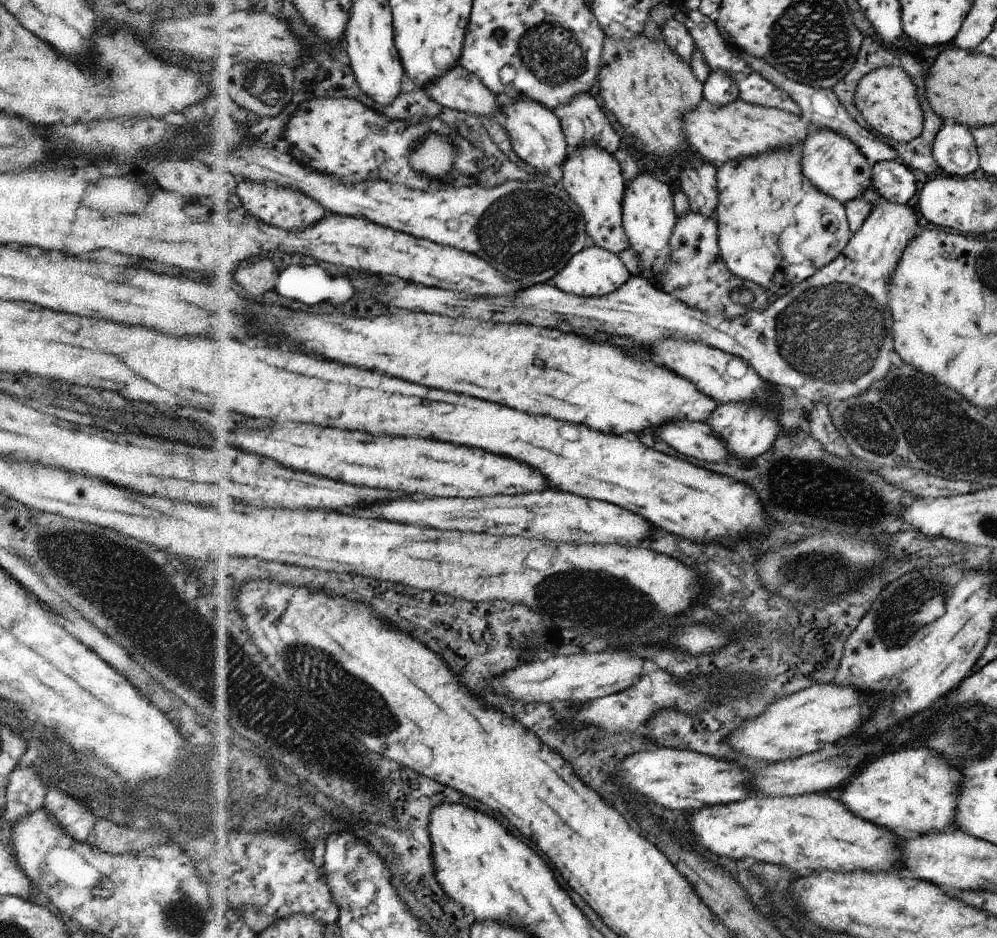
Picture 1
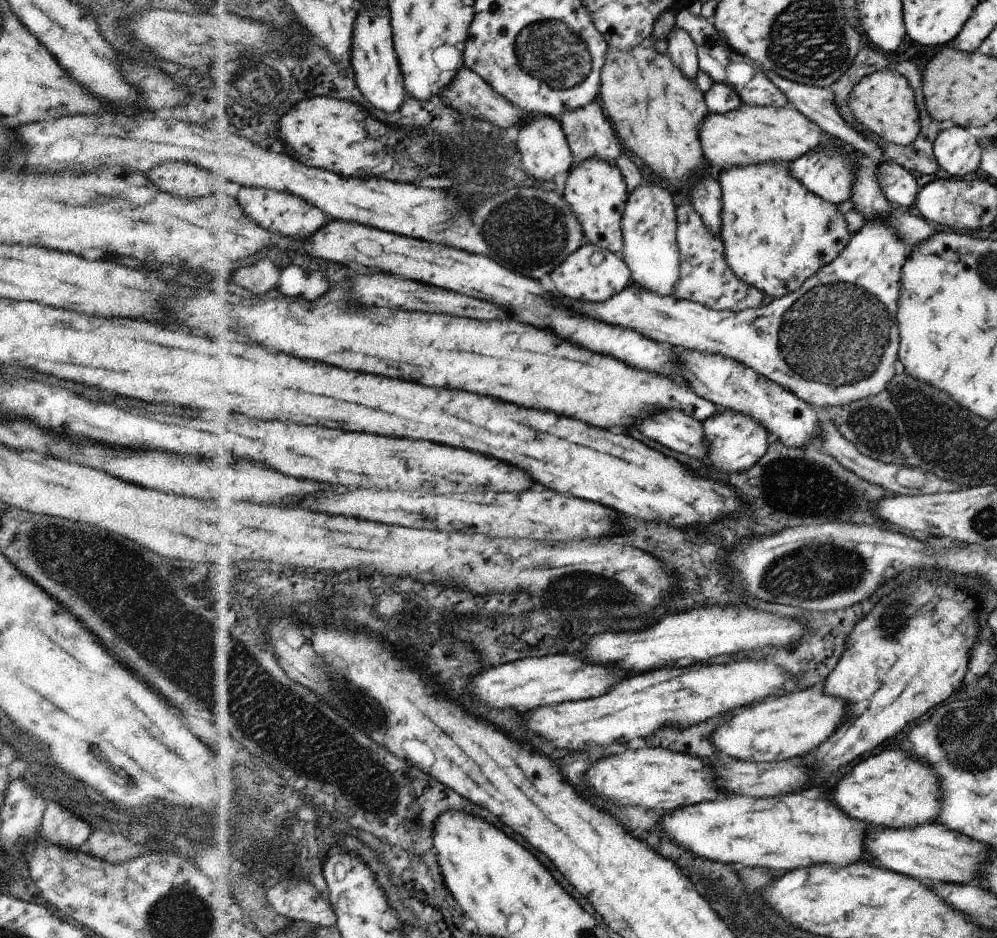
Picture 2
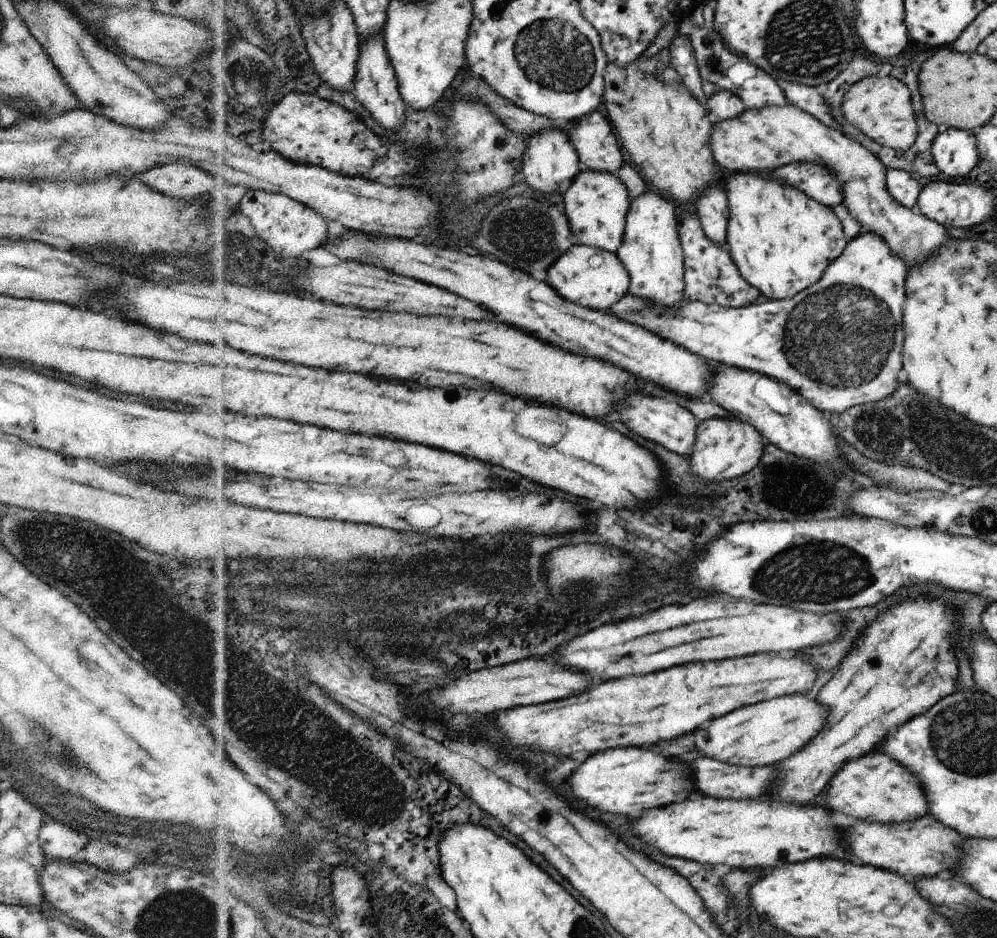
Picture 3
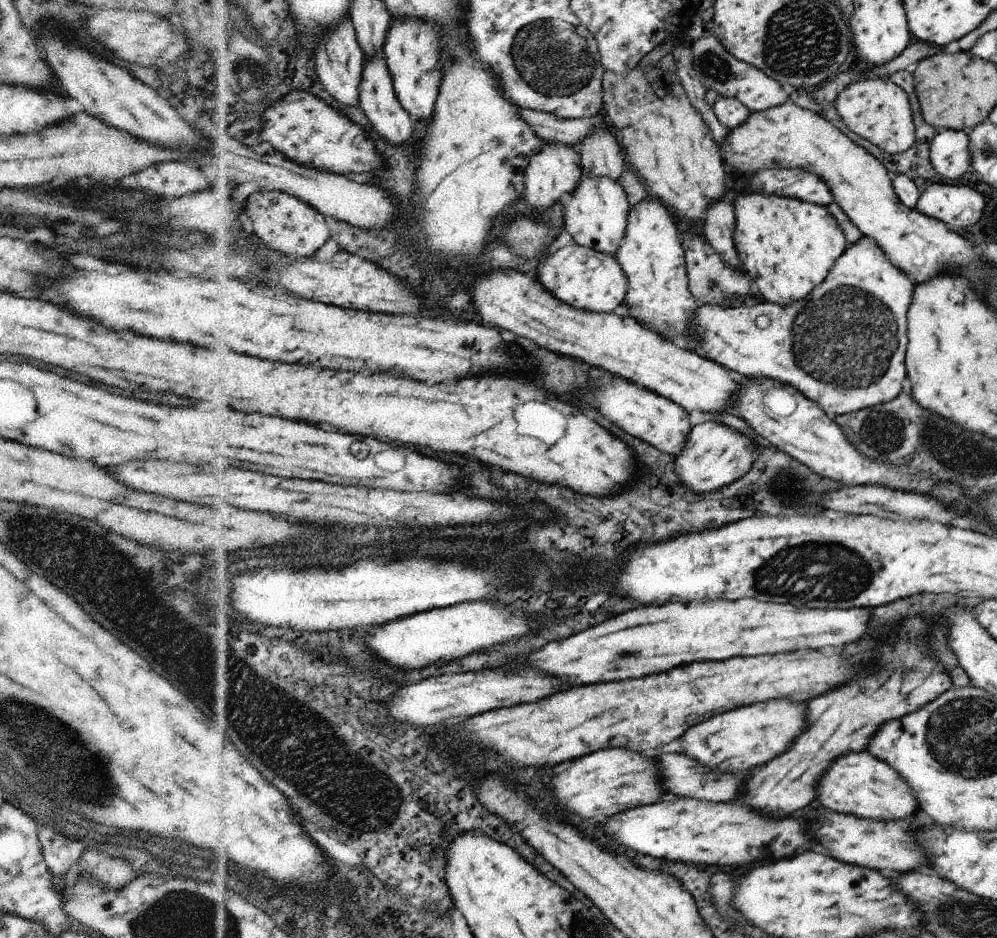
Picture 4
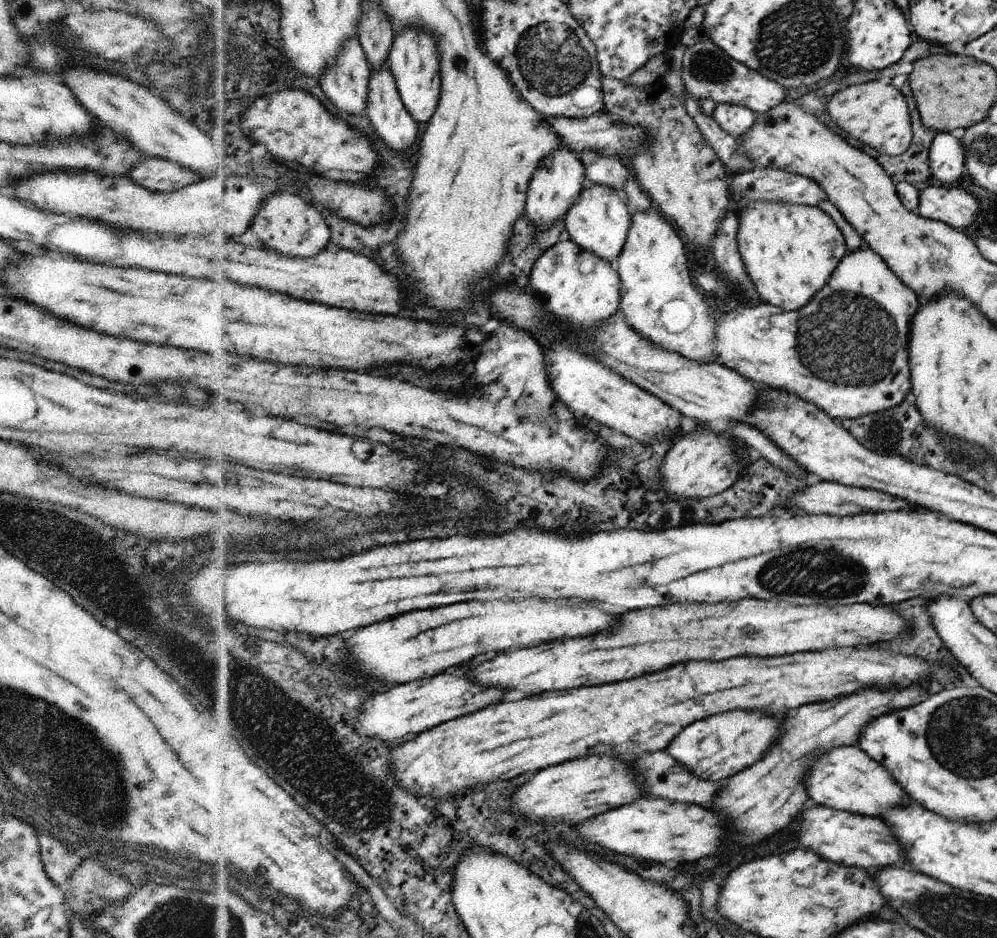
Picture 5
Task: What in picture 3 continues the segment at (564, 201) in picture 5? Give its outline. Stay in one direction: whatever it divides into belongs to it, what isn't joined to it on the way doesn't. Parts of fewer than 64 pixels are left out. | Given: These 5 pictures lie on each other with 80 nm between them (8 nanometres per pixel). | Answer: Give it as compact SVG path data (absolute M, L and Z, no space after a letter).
M544 129L527 138L527 150L523 154L523 166L520 170L522 180L538 191L550 194L558 190L558 185L563 180L572 181L581 171L578 151L570 141L568 134L558 129Z

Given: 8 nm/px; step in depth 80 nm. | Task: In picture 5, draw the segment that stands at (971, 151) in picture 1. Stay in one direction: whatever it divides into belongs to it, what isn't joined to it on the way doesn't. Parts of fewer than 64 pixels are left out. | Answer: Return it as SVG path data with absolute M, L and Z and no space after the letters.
M937 133L929 148L932 176L943 184L954 184L964 174L965 148L952 133Z

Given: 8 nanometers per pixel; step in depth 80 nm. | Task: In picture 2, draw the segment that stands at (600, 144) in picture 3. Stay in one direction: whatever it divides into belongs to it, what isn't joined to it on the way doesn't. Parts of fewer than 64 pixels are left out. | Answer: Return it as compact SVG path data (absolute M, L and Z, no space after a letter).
M598 101L564 113L558 122L575 155L575 163L584 162L588 158L600 158L616 166L624 147L620 145L614 126Z

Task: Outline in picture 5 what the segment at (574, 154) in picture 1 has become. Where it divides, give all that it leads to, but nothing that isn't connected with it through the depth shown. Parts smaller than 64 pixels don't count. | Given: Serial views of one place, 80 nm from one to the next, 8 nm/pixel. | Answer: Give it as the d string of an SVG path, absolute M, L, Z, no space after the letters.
M596 182L590 187L584 187L582 194L562 219L570 239L579 243L584 250L592 251L607 261L617 260L620 256L630 228L630 212L614 187Z

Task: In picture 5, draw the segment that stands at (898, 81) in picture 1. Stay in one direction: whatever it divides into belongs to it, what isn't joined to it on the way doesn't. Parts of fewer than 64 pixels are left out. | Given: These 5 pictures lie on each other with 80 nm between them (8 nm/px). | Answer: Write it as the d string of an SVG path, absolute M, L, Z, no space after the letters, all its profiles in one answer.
M874 79L842 88L829 98L827 110L830 118L853 139L892 156L907 152L914 142L910 106L904 97L888 80Z

